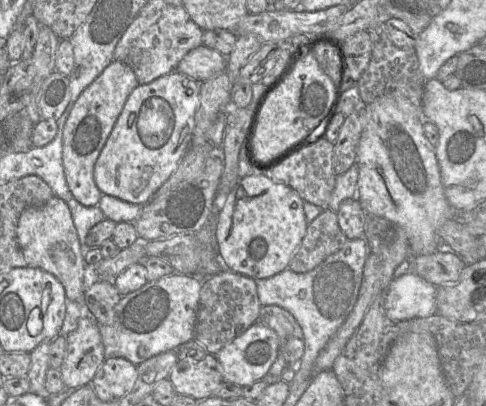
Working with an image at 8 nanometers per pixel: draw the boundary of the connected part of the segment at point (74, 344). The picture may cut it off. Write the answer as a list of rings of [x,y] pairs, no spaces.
[[[83,315],[75,330],[66,336],[66,356],[59,368],[64,385],[76,389],[90,384],[105,360],[99,325],[91,316]]]

